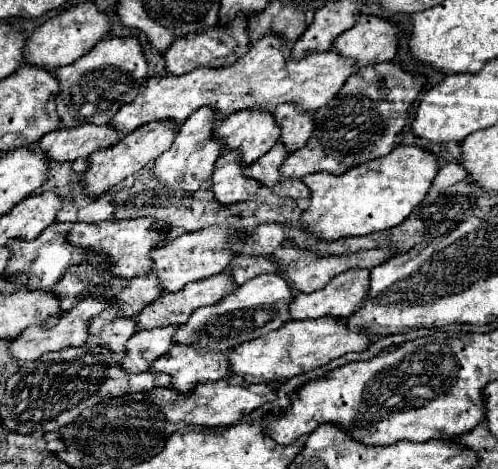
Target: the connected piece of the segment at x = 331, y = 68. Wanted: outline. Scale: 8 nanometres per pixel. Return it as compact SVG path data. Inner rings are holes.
M264 35L242 59L238 59L234 65L226 65L224 69L200 67L180 77L148 77L138 89L136 99L128 105L122 105L112 117L110 125L122 135L128 135L150 121L174 121L176 125L182 125L200 107L214 109L214 121L222 121L224 117L242 109L274 111L274 107L280 103L294 103L300 111L314 113L318 107L324 107L330 99L334 99L334 93L342 89L342 83L346 83L352 73L356 73L352 61L342 59L342 55L336 51L310 53L308 57L294 61L290 59L290 49L284 39L278 35Z

